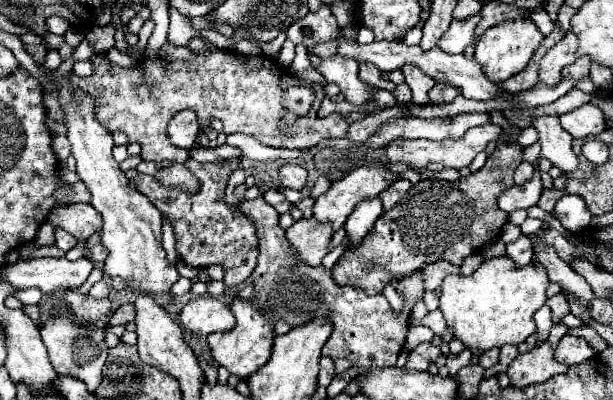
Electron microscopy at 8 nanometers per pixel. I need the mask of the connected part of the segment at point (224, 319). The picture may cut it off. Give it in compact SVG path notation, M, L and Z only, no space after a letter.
M208 294L190 300L184 306L180 320L186 330L204 336L212 332L228 332L234 328L234 314L230 308Z

